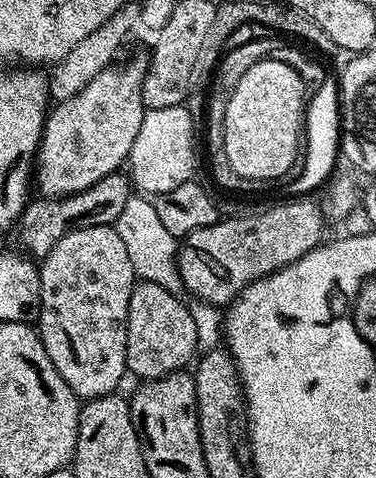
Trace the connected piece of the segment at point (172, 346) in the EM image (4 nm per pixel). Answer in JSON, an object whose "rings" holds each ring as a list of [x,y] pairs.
{"rings":[[[147,279],[135,282],[132,297],[128,301],[128,321],[126,322],[126,370],[138,381],[159,379],[173,371],[181,371],[187,366],[190,358],[195,358],[198,351],[196,341],[196,321],[192,321],[189,306],[178,300],[173,291],[164,289],[164,285],[156,285]]]}

